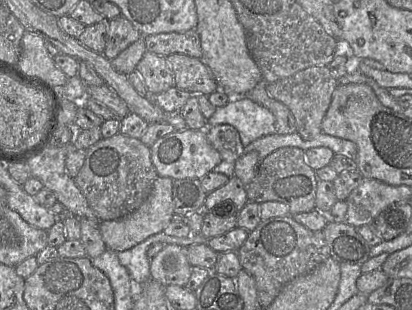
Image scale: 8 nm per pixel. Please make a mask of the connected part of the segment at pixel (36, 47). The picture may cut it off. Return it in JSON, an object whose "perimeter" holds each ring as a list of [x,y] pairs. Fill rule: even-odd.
{"perimeter":[[[26,32],[22,37],[17,66],[24,73],[36,75],[62,89],[69,78],[55,65],[56,54],[58,51],[42,36]]]}

